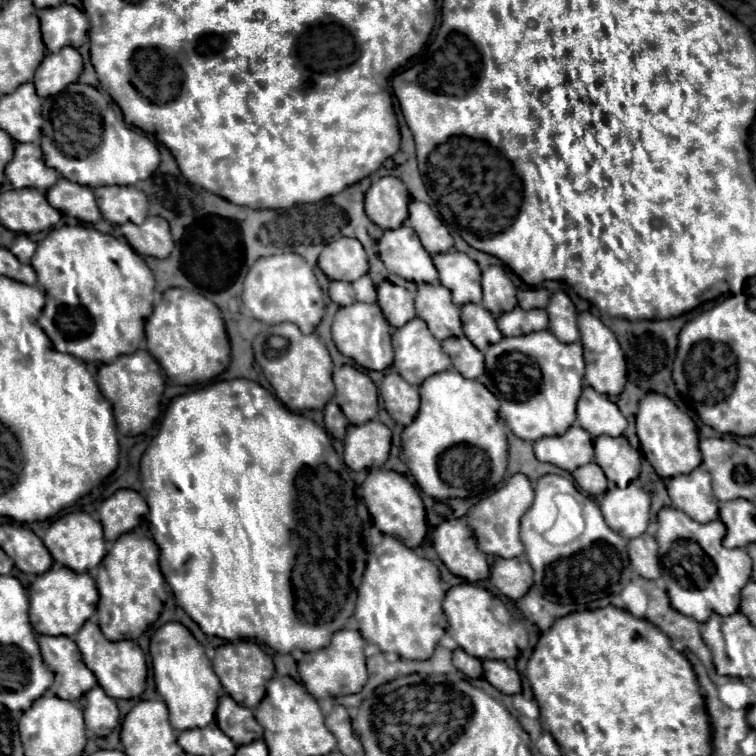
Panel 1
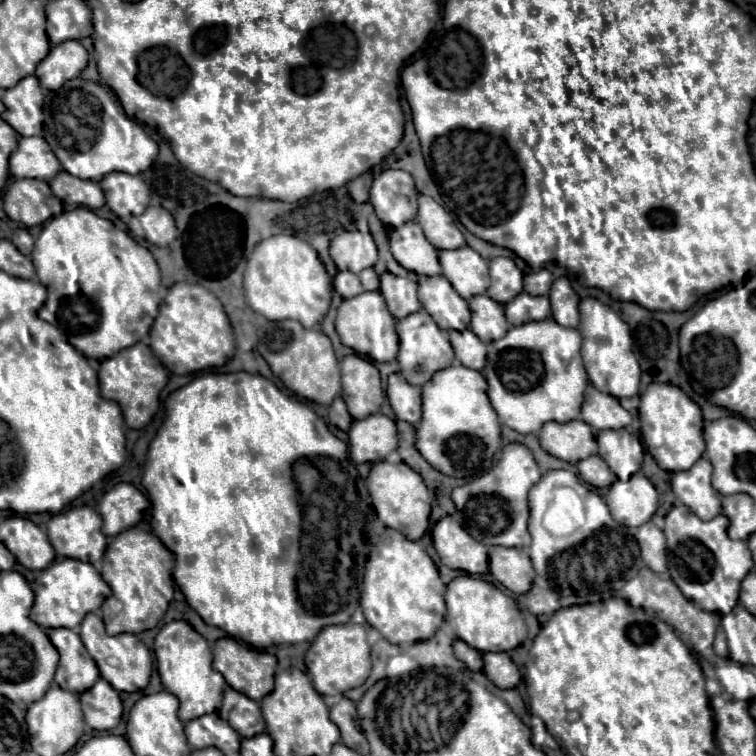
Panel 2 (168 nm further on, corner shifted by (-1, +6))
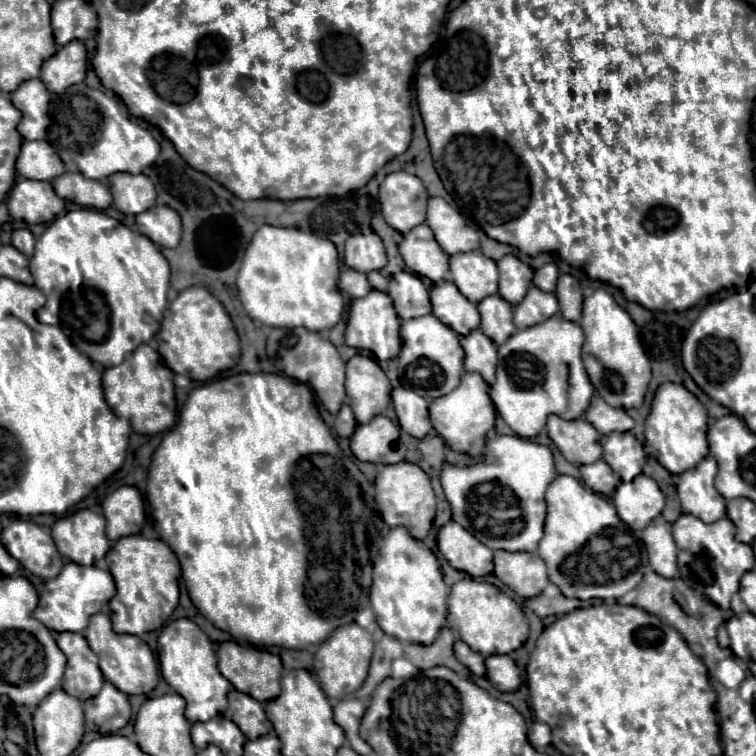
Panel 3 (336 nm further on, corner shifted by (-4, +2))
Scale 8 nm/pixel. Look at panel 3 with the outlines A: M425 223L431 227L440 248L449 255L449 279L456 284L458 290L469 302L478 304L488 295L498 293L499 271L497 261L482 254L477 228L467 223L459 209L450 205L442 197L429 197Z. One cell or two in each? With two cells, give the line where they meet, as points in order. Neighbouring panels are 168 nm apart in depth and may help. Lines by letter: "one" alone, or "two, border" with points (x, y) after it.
A: two, border (479, 251), (472, 250), (449, 255)

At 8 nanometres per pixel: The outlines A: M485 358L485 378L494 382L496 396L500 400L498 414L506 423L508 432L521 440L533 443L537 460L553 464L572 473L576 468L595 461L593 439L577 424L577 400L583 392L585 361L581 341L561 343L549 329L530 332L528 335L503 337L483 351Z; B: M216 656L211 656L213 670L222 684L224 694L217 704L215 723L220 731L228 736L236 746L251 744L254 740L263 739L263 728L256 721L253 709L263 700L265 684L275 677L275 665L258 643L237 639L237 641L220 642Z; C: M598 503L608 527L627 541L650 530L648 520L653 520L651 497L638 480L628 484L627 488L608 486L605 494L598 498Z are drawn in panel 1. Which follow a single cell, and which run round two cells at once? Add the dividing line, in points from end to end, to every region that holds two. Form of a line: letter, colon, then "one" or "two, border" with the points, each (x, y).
A: two, border (576, 423), (573, 423), (558, 435), (543, 435), (532, 442)
B: two, border (224, 694), (228, 694), (237, 703), (252, 709)
C: one

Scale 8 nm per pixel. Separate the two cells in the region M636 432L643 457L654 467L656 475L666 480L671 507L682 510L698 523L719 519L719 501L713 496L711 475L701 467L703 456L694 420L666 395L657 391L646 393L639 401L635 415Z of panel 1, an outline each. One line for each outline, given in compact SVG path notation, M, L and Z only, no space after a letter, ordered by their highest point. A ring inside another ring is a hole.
M651 391L639 401L635 417L642 455L654 467L656 475L667 480L673 476L687 475L701 466L703 456L699 448L696 424L684 408L676 406L666 395Z
M698 466L687 475L666 480L671 507L682 510L698 523L719 519L719 501L713 496L711 475Z

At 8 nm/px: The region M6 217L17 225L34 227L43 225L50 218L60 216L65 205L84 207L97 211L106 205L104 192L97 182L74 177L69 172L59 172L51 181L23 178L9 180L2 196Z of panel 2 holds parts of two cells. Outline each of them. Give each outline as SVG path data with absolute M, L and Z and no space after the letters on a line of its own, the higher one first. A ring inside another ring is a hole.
M62 171L48 183L53 195L64 205L84 207L91 211L97 211L106 205L104 192L97 182L77 178Z
M30 178L9 180L2 201L6 217L28 228L60 216L65 206L53 195L48 181Z

